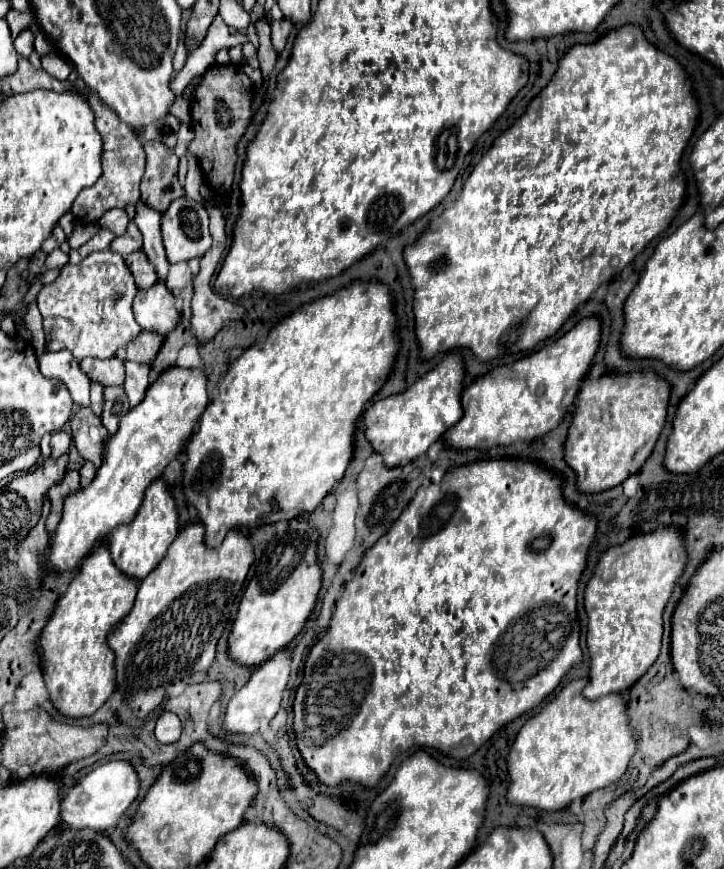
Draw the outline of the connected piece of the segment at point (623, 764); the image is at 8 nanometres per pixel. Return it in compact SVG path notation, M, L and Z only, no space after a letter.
M587 678L569 682L555 700L551 700L539 714L529 718L519 730L507 756L511 778L507 800L511 804L535 806L541 810L561 810L577 798L585 798L593 790L615 784L627 772L627 764L639 746L635 730L631 728L627 704L621 694L609 694L603 700L583 698L583 688L587 686L587 682Z

